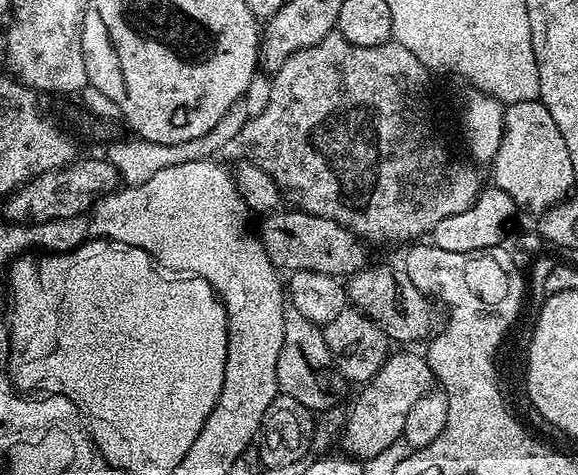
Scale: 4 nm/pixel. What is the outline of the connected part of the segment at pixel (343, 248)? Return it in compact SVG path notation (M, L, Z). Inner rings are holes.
M300 208L278 209L261 218L259 237L269 259L281 272L310 270L334 276L348 276L364 270L366 243L341 223L333 219L306 214Z

